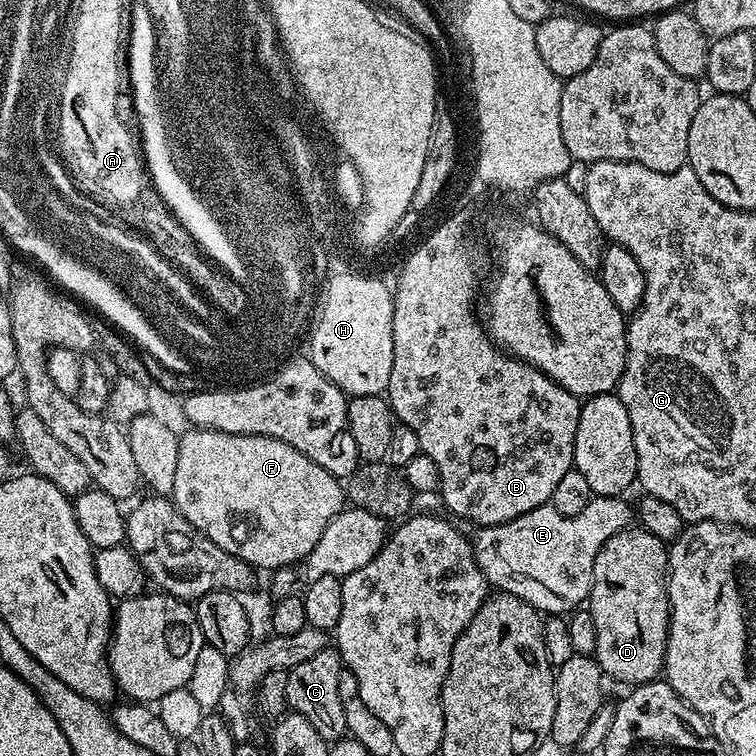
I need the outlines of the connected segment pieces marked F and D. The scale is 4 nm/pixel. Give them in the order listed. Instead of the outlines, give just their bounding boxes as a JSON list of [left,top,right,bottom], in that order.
[[170,427,346,570],[586,526,670,686]]

